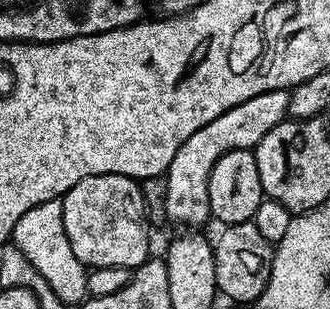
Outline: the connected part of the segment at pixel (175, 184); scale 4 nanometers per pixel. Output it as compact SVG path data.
M267 91L258 97L250 97L250 101L242 101L242 105L234 105L234 109L226 109L222 117L214 117L210 125L202 125L198 133L193 133L174 153L174 161L170 161L166 172L166 213L168 219L177 219L180 223L209 222L210 209L210 173L218 161L231 151L250 151L256 148L258 141L274 129L274 125L283 123L289 118L288 91Z

